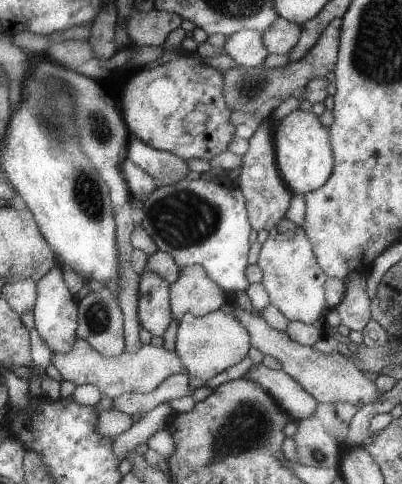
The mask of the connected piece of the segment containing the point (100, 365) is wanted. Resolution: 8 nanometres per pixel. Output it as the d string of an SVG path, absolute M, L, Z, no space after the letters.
M77 337L76 343L65 354L53 352L52 364L60 371L64 384L96 385L101 394L117 398L122 394L145 394L156 389L169 375L181 373L188 377L188 370L182 365L179 355L166 348L144 344L136 353L122 352L108 358L98 353L86 340Z

